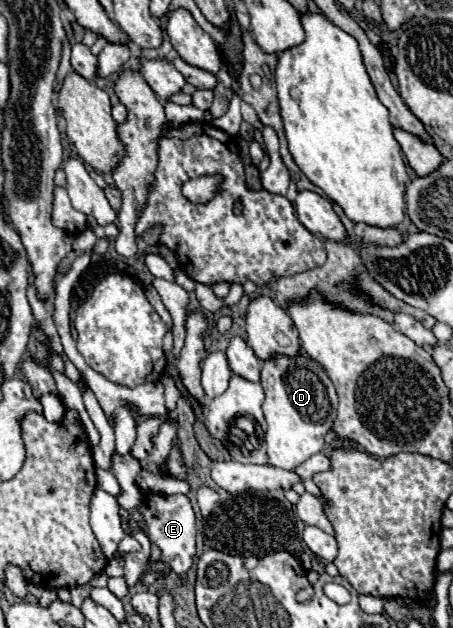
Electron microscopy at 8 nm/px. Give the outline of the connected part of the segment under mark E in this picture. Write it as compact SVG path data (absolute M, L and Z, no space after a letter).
M144 494L144 504L140 506L142 516L144 516L144 528L150 534L150 540L154 544L158 544L158 548L162 550L162 562L166 562L178 576L186 576L188 568L194 562L194 554L196 554L196 528L194 528L194 510L192 504L186 496L176 494L176 496L168 496L168 494Z

